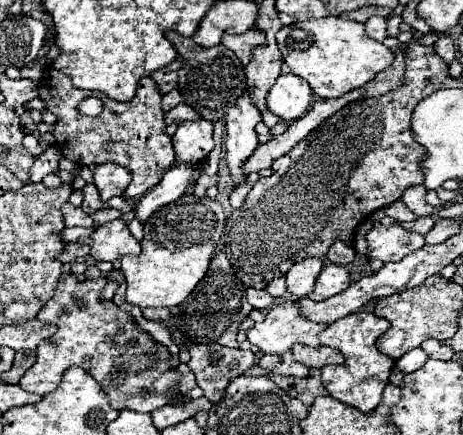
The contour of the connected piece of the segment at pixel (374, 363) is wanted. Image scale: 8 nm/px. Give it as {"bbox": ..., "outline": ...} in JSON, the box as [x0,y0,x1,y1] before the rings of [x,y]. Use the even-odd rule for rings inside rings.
{"bbox":[319,311,395,413],"outline":[[[357,311],[357,313],[351,313],[331,325],[327,325],[327,329],[323,329],[323,333],[319,333],[321,345],[335,347],[345,355],[343,365],[331,365],[331,367],[321,369],[323,371],[321,381],[331,397],[335,397],[337,401],[341,401],[349,407],[355,407],[363,413],[373,411],[381,403],[381,393],[383,393],[385,385],[389,383],[389,373],[391,373],[395,361],[391,357],[379,353],[375,347],[375,341],[387,329],[389,329],[387,319],[379,319],[373,313]]]}

